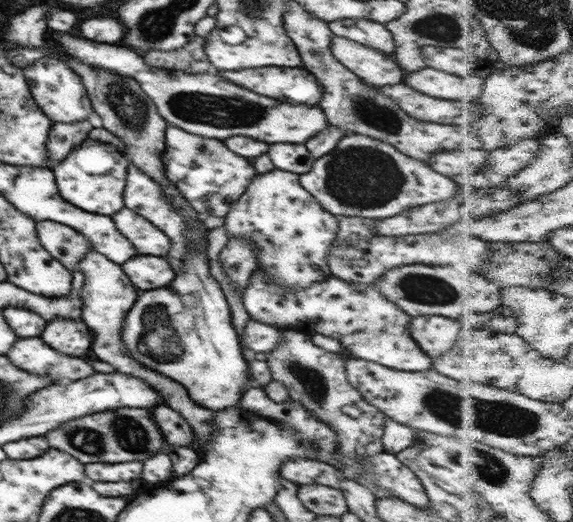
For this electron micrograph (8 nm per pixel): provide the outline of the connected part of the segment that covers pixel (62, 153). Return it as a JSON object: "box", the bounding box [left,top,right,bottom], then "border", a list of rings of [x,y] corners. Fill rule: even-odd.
{"box":[47,110,102,164],"border":[[[93,110],[93,114],[87,120],[77,122],[77,124],[53,123],[53,128],[49,132],[49,142],[47,142],[49,144],[47,146],[49,148],[49,160],[53,164],[63,160],[77,144],[81,144],[87,138],[87,134],[93,128],[101,126],[102,122],[99,118],[100,116]],[[55,158],[57,158],[57,162],[55,162]]]}

